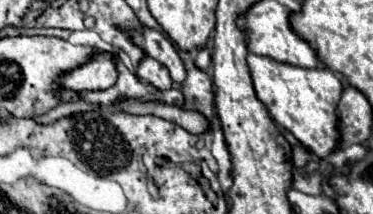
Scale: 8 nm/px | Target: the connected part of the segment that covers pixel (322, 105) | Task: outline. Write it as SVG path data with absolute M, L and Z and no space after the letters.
M255 53L247 55L247 63L251 69L257 99L267 107L273 121L301 139L305 147L313 147L317 157L327 157L333 153L329 151L329 147L337 143L337 131L333 131L333 107L337 107L337 99L341 99L343 91L335 73L325 67L295 67Z

